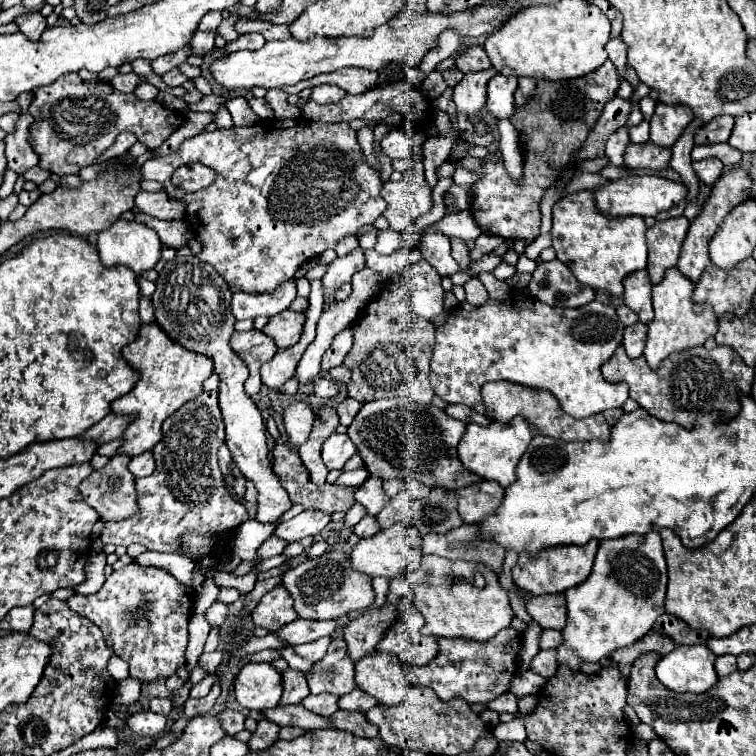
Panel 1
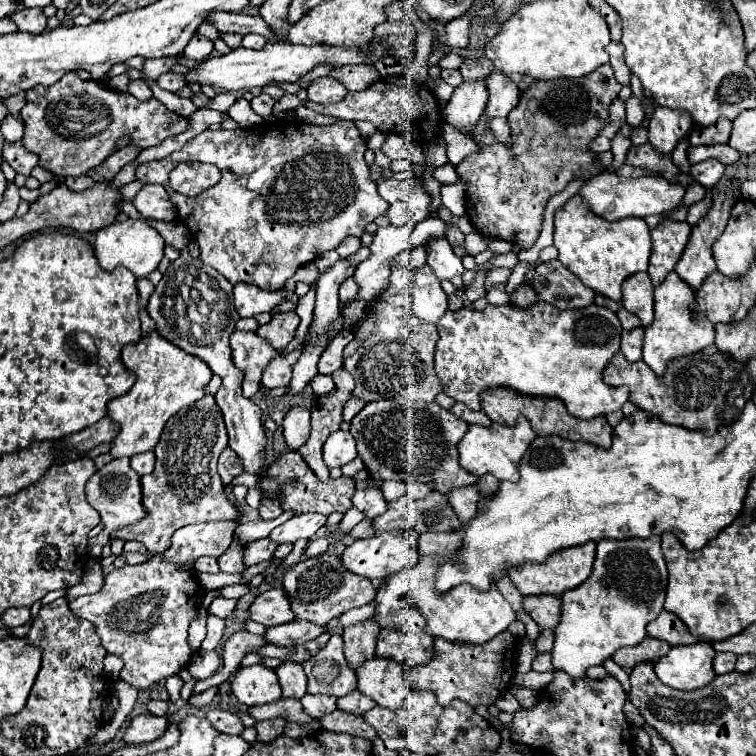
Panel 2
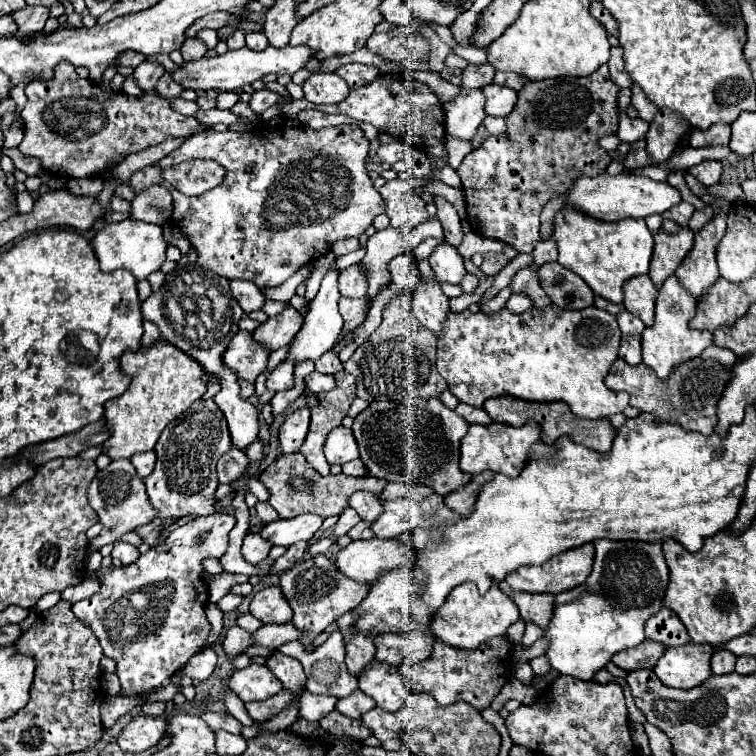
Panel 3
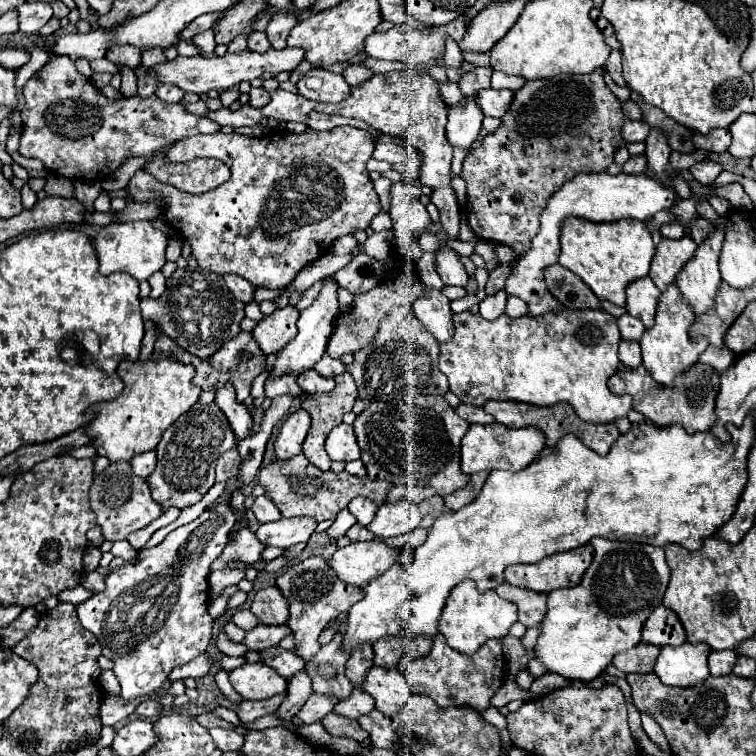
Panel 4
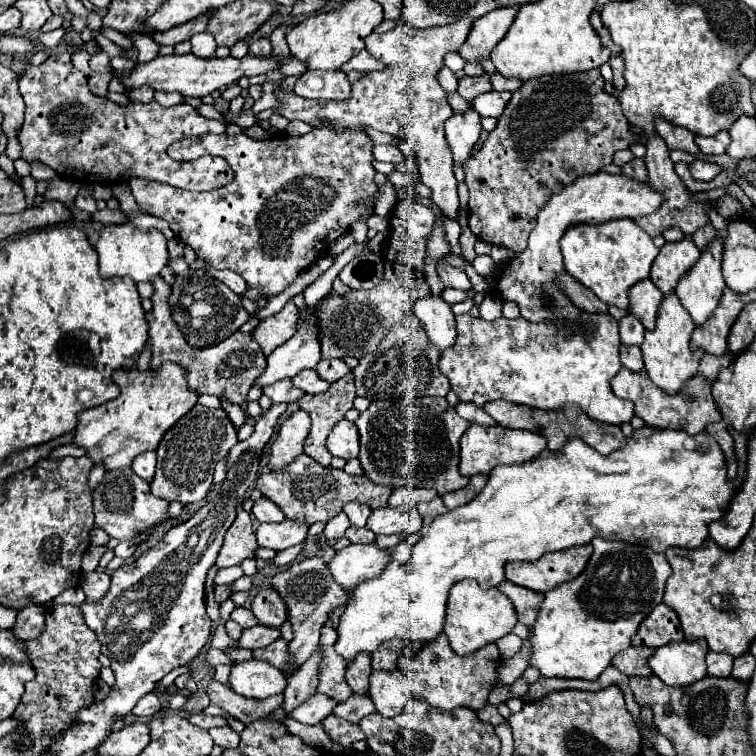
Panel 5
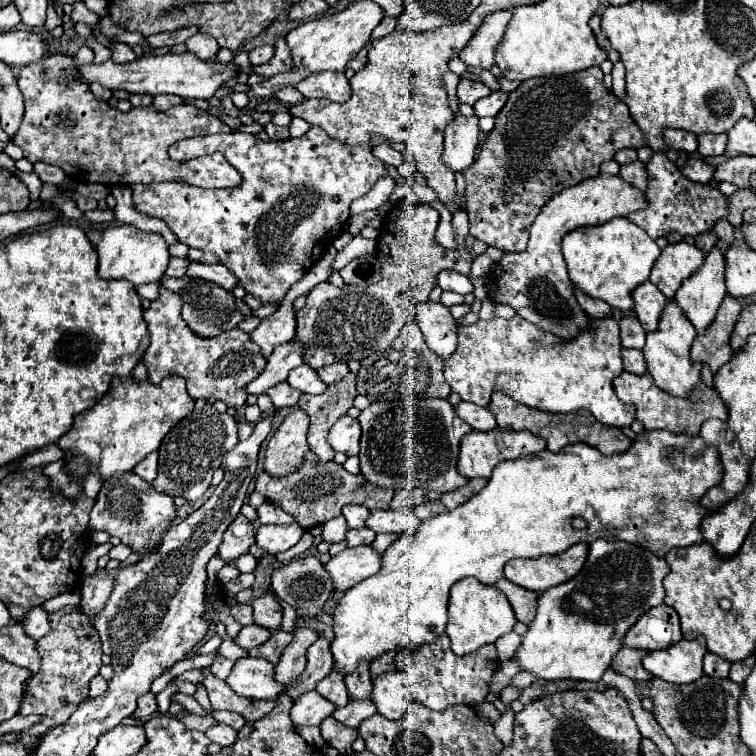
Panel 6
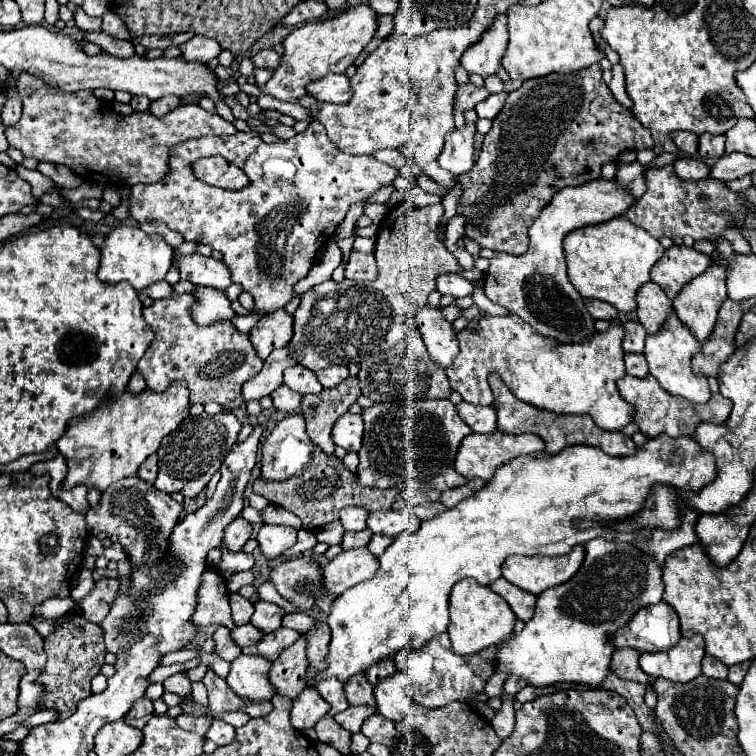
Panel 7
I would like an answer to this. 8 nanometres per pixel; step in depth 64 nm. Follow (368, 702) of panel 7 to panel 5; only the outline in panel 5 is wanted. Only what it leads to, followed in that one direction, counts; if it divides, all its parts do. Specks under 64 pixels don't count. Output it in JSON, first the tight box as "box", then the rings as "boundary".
{"box":[346,652,372,694],"boundary":[[[360,652],[350,662],[350,666],[346,668],[346,682],[358,694],[366,694],[368,692],[368,676],[372,674],[370,662],[372,662],[372,654],[370,652]]]}

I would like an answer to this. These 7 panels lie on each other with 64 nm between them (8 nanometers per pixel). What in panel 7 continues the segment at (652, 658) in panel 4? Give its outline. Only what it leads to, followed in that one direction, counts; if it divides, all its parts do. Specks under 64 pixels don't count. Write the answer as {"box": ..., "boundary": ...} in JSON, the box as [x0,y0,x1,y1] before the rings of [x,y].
{"box":[610,648,654,684],"boundary":[[[622,648],[622,650],[616,650],[614,656],[612,656],[612,664],[610,664],[610,670],[624,678],[624,680],[632,680],[632,682],[640,682],[640,684],[652,684],[654,678],[648,676],[640,664],[638,664],[638,658],[640,658],[640,650],[634,650],[634,648]]]}

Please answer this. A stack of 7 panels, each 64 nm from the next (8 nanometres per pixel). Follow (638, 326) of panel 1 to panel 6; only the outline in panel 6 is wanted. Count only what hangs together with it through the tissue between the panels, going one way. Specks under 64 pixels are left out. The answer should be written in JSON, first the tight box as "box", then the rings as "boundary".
{"box":[622,348,646,374],"boundary":[[[622,348],[622,362],[624,362],[626,372],[632,372],[632,374],[644,374],[646,372],[642,350]]]}

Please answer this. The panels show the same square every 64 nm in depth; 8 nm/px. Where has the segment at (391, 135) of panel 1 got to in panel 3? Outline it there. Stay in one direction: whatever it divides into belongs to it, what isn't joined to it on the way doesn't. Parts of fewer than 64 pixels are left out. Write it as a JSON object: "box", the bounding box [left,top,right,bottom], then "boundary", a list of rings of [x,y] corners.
{"box":[378,140,404,164],"boundary":[[[394,140],[390,144],[382,144],[378,148],[378,156],[382,158],[382,162],[386,164],[396,164],[402,156],[404,156],[404,146],[400,140]]]}

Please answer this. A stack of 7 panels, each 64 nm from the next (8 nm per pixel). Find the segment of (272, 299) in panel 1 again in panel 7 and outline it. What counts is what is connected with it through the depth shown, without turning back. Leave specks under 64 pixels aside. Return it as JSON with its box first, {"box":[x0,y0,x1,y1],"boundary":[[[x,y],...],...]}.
{"box":[178,254,232,290],"boundary":[[[188,254],[178,258],[178,270],[182,280],[188,280],[192,284],[202,284],[202,286],[212,286],[218,290],[224,290],[232,284],[230,272],[222,260],[214,258],[204,258],[200,254]]]}

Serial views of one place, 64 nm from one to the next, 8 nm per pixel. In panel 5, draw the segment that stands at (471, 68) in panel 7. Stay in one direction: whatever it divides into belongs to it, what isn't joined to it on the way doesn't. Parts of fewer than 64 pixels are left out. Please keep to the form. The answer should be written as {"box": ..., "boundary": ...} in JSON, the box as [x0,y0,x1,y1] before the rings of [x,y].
{"box":[458,6,518,62],"boundary":[[[508,6],[508,8],[498,8],[478,18],[472,24],[466,42],[458,50],[460,56],[468,62],[478,62],[482,58],[488,58],[492,48],[506,36],[510,24],[516,18],[516,12],[518,8]]]}

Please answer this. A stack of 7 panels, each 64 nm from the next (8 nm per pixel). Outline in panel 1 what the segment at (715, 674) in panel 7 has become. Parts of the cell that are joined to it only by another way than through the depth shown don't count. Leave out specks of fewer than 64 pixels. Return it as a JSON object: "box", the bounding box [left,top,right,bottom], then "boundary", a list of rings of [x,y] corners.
{"box":[716,654,738,678],"boundary":[[[726,654],[726,656],[718,656],[718,658],[716,658],[716,672],[718,672],[720,678],[732,674],[734,670],[738,670],[738,668],[736,668],[736,656]]]}

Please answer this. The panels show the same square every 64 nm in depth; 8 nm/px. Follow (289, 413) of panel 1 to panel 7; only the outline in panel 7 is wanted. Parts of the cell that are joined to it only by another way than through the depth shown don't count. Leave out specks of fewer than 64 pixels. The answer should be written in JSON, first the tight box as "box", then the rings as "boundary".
{"box":[262,414,314,480],"boundary":[[[288,414],[276,424],[262,446],[262,478],[288,480],[310,464],[314,446],[306,434],[302,414]]]}

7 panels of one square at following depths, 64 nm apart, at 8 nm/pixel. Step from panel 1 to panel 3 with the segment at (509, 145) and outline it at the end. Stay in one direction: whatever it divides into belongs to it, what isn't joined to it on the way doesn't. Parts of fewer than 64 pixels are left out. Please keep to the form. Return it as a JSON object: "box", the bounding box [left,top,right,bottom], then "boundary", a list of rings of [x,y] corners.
{"box":[484,118,506,136],"boundary":[[[484,118],[484,126],[490,134],[496,134],[496,136],[502,136],[506,132],[506,122],[504,118]]]}

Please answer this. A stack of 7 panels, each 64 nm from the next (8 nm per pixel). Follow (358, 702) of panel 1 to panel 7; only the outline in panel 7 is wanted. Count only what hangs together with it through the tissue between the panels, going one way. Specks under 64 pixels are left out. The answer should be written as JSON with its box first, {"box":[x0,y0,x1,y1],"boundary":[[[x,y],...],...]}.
{"box":[334,706,376,732],"boundary":[[[348,706],[346,710],[338,712],[334,716],[334,720],[338,724],[342,724],[342,728],[346,728],[348,732],[360,732],[360,726],[366,718],[370,718],[376,712],[376,708],[368,708],[368,706]]]}

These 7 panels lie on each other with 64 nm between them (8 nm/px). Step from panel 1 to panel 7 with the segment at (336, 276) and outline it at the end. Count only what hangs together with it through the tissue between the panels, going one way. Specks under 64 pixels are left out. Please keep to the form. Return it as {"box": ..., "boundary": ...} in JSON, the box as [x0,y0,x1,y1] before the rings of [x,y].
{"box":[242,348,298,402],"boundary":[[[278,348],[274,350],[266,360],[264,360],[264,368],[260,370],[258,376],[254,376],[252,380],[248,380],[242,388],[242,396],[244,396],[244,402],[250,402],[250,400],[260,400],[262,396],[268,396],[272,394],[280,384],[282,384],[282,376],[284,376],[284,370],[288,366],[294,366],[298,364],[294,358],[292,358],[292,352],[290,348]]]}

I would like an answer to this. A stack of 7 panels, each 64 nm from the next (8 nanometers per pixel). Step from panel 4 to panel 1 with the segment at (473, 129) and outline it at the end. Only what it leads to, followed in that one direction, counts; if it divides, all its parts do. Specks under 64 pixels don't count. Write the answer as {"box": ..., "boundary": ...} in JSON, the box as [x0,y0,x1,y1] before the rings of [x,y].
{"box":[454,68,498,116],"boundary":[[[490,68],[486,72],[464,74],[464,78],[454,86],[456,110],[464,112],[468,116],[478,114],[480,108],[484,108],[484,104],[486,104],[486,84],[496,74],[498,72],[494,68]]]}

